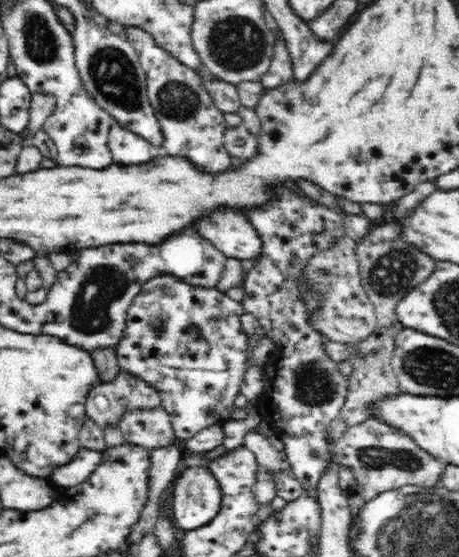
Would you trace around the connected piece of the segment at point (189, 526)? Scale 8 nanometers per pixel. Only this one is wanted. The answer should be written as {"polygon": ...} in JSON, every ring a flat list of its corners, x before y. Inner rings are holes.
{"polygon":[[182,466,170,486,169,501,176,526,190,531,206,525,220,510,222,492,206,466]]}

